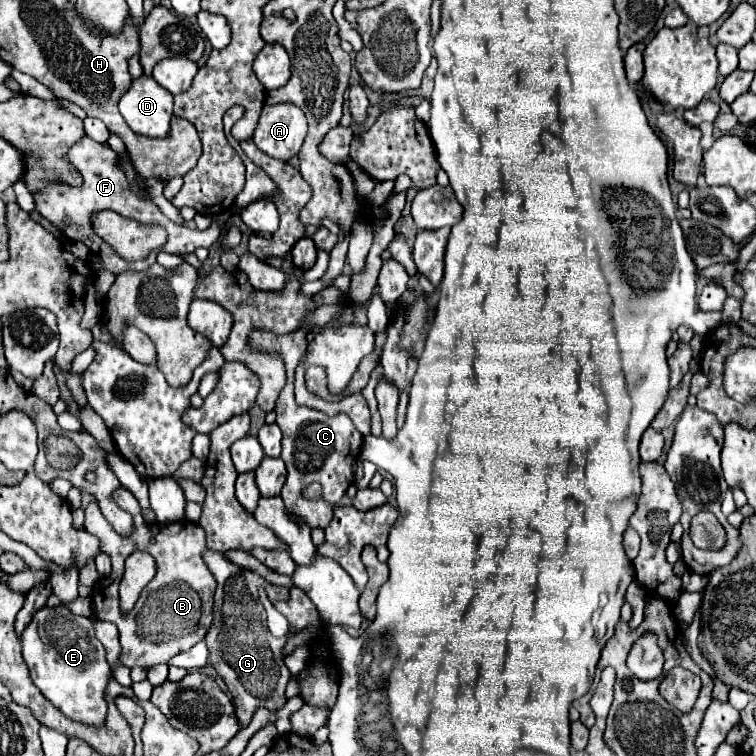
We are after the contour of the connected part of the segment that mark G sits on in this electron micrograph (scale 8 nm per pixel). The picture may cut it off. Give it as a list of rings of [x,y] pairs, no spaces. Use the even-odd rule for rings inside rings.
[[[205,550],[203,554],[207,568],[213,572],[217,580],[217,592],[215,592],[215,604],[213,604],[213,622],[209,626],[209,632],[205,634],[205,644],[209,648],[209,664],[217,670],[217,674],[227,684],[237,718],[241,726],[247,726],[255,714],[257,708],[269,708],[269,710],[281,710],[287,702],[285,698],[285,686],[291,678],[289,668],[285,666],[283,648],[291,636],[295,636],[295,628],[291,626],[289,632],[281,638],[275,638],[265,620],[265,608],[259,600],[259,588],[265,588],[271,604],[277,600],[287,600],[289,590],[271,586],[255,572],[249,572],[245,568],[239,568],[223,558],[221,552]]]

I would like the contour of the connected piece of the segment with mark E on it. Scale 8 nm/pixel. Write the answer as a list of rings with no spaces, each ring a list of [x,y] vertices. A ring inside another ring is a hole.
[[[43,606],[33,614],[29,626],[25,626],[21,644],[33,684],[55,708],[83,724],[101,724],[105,720],[107,704],[103,694],[111,668],[89,618],[73,616],[67,606]]]

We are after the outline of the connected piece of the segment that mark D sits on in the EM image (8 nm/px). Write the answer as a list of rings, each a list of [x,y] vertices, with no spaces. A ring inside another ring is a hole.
[[[151,76],[133,80],[119,102],[121,116],[129,128],[141,136],[165,138],[173,116],[173,96]]]

